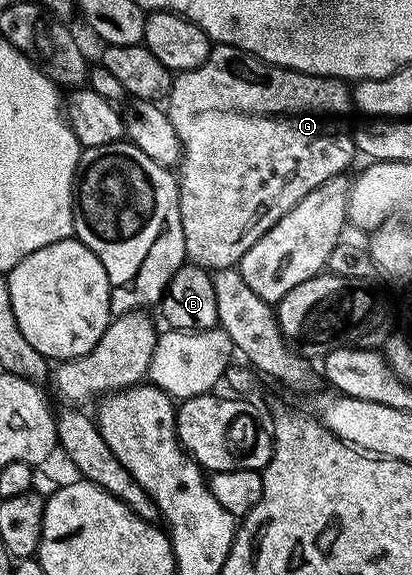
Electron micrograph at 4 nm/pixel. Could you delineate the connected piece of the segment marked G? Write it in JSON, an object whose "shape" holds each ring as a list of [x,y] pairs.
{"shape":[[[232,45],[211,46],[204,65],[177,72],[164,110],[182,146],[177,181],[186,257],[211,272],[238,267],[244,253],[248,253],[284,213],[304,201],[304,197],[324,185],[324,181],[343,174],[356,156],[356,139],[352,127],[350,131],[346,124],[350,111],[352,115],[352,91],[343,80],[273,67]]]}

